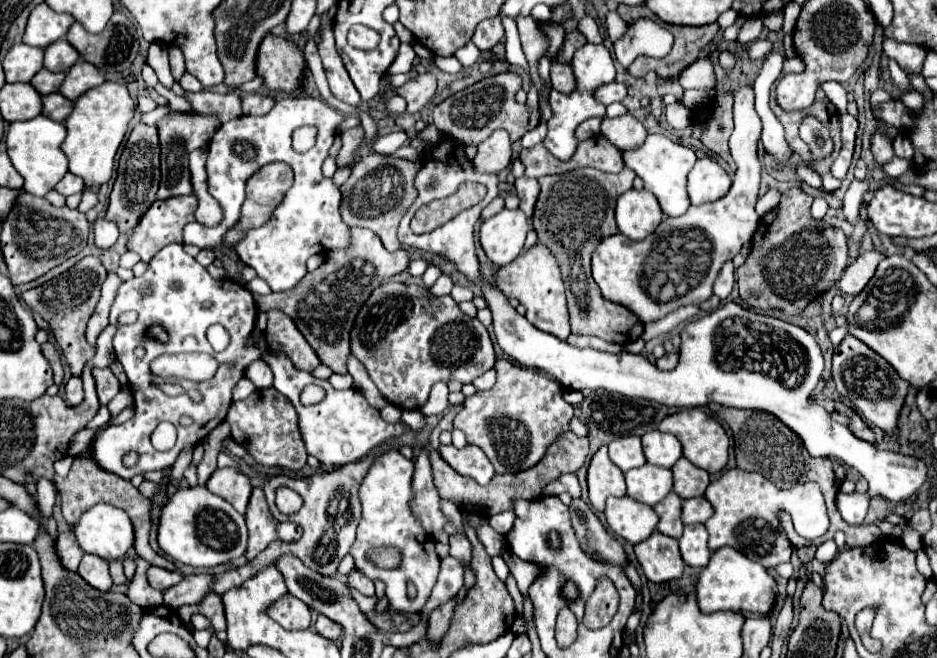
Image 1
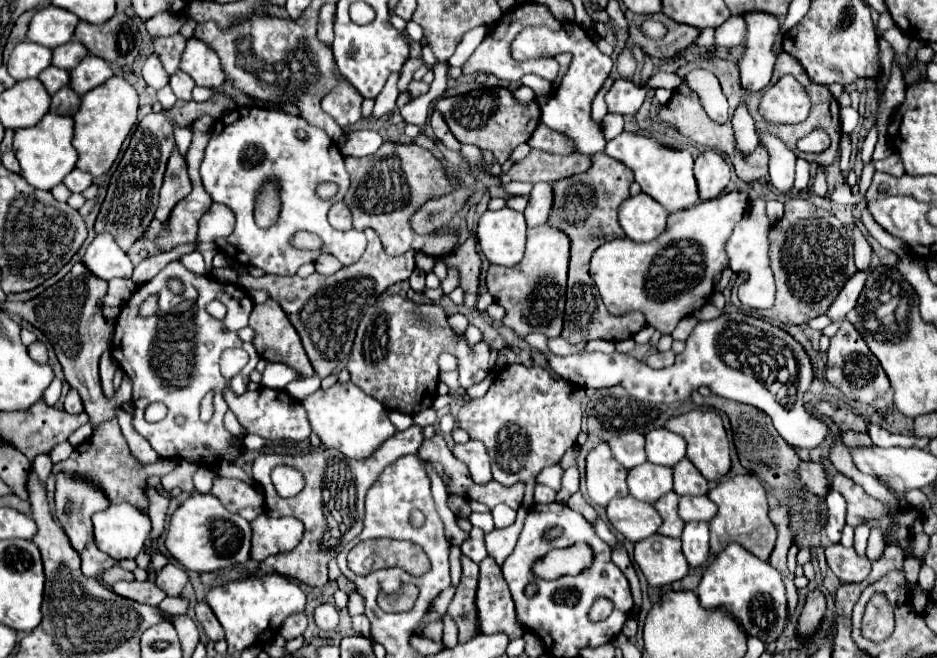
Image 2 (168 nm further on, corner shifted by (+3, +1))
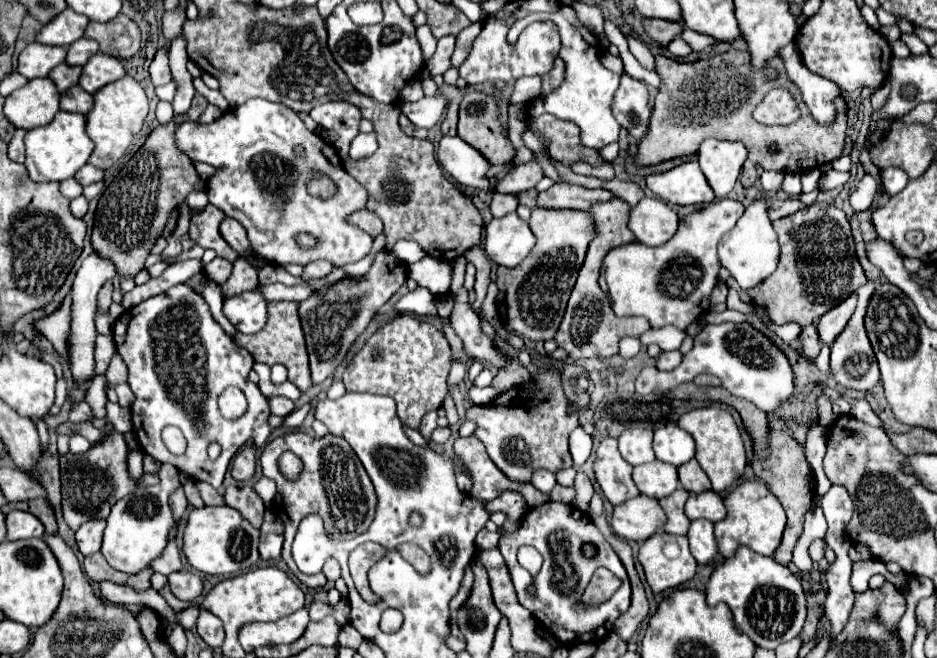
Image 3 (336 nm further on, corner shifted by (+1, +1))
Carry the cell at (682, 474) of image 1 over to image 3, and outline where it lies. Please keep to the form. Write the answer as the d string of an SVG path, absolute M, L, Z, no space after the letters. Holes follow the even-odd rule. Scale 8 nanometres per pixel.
M695 458L681 464L677 470L679 470L679 482L685 490L711 490L711 482Z

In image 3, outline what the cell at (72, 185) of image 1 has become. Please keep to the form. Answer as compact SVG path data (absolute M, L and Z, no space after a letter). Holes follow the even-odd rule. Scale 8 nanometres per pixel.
M85 164L77 174L75 174L75 180L81 184L81 186L89 186L93 182L99 182L103 178L103 170L99 168L93 168L89 164Z

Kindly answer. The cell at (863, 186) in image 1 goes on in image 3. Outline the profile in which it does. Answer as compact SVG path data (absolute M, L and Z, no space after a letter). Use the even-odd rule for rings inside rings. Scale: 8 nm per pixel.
M867 280L867 284L863 284L857 294L859 294L859 304L857 310L853 312L849 324L845 326L845 330L837 336L837 340L831 344L831 374L835 376L837 384L845 386L845 388L853 388L853 390L861 390L861 392L869 392L877 386L877 382L881 380L879 376L879 366L877 366L877 358L875 352L869 344L865 326L863 326L863 316L865 316L865 308L869 302L869 296L875 292L875 282Z

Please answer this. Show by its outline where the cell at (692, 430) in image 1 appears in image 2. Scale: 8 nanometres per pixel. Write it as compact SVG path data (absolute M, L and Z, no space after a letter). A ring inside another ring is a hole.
M691 410L687 414L675 416L665 424L667 430L681 434L687 442L687 458L695 464L695 468L709 480L721 480L731 470L731 456L729 456L729 438L723 426L723 418L715 410Z

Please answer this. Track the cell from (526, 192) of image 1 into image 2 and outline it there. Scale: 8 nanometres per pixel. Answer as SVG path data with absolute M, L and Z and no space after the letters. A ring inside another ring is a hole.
M537 182L531 190L529 204L525 210L525 220L529 228L545 224L551 214L551 204L553 204L553 186L547 182Z

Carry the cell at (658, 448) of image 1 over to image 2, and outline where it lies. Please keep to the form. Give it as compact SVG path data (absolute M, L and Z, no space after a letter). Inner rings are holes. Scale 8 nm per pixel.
M667 428L651 430L647 436L647 460L653 464L675 466L685 456L685 440Z

